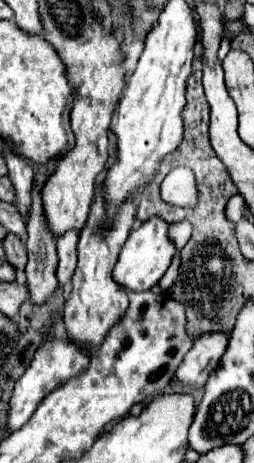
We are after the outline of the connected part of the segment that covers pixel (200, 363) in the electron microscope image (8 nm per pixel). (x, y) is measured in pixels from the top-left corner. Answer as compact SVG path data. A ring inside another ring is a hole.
M224 333L204 335L202 339L194 341L194 347L184 357L184 361L176 369L176 379L182 385L202 387L210 373L216 369L222 353L226 351L228 337Z

